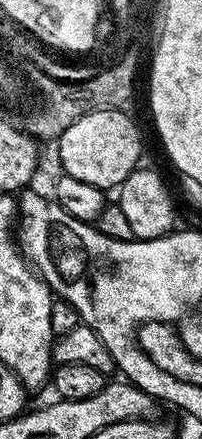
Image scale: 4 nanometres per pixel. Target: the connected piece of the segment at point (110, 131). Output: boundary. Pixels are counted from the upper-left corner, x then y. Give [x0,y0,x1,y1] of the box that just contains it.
[57,107,142,189]

